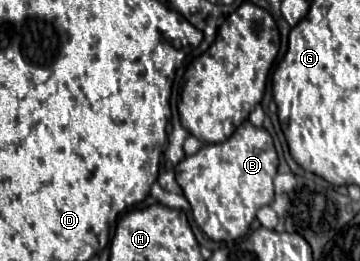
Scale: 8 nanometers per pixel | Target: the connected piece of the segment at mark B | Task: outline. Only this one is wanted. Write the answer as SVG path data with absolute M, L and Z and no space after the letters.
M247 120L223 144L207 144L197 154L185 156L175 168L175 178L177 178L179 186L183 188L185 198L191 204L197 226L211 240L227 242L227 240L237 240L237 238L245 236L251 222L255 220L257 210L261 206L267 206L273 202L273 178L277 174L277 166L279 166L279 160L277 160L277 152L275 152L269 132L265 132L265 128L255 128Z

